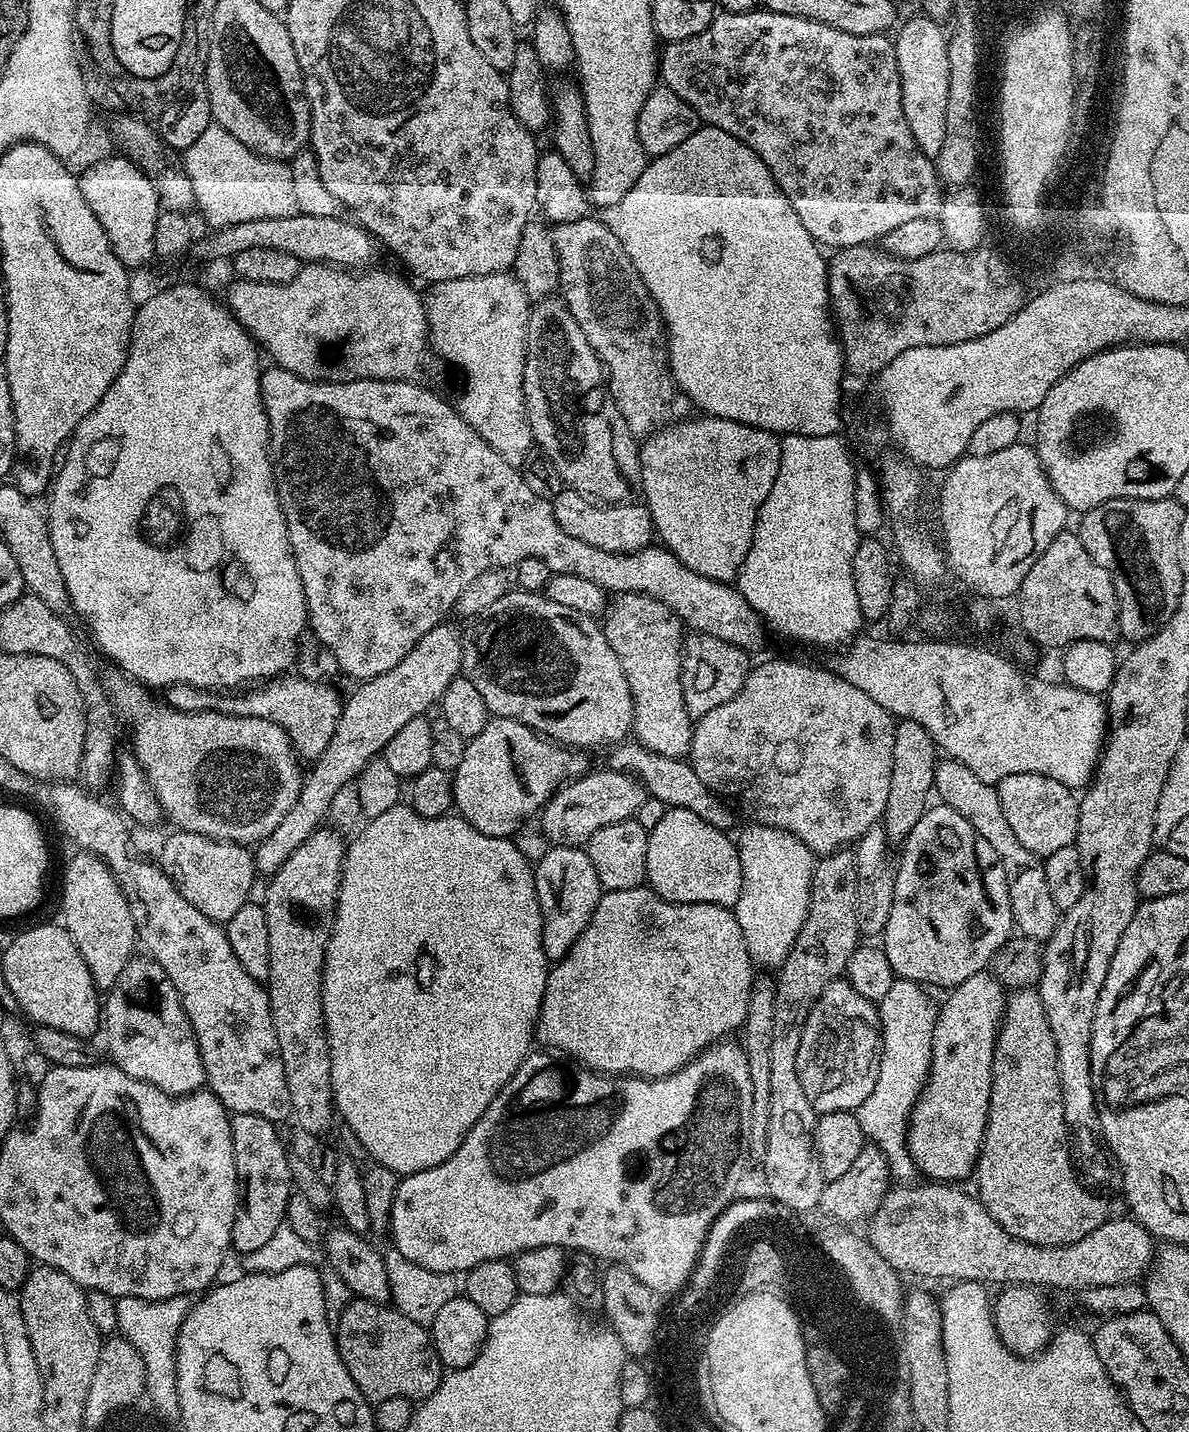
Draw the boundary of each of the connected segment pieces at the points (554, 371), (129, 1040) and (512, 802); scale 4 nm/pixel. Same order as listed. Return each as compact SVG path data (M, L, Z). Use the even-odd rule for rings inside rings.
M563 299L541 300L528 313L528 345L524 359L524 405L533 441L539 451L558 466L565 485L574 491L606 504L630 504L641 495L640 444L638 437L626 426L626 418L617 410L606 383L603 364L596 351L586 342L582 326L574 322L574 314L564 307Z
M147 954L133 955L132 959L126 962L122 974L118 974L118 982L114 982L107 996L102 1004L102 1028L103 1031L108 1031L108 1048L112 1051L111 1063L117 1064L123 1072L130 1074L130 1078L138 1078L162 1090L167 1096L179 1098L187 1096L189 1092L199 1092L205 1087L204 1067L194 1030L186 1018L186 1010L182 1010L182 1002L170 978L166 978L166 970L162 970L156 960Z
M489 719L482 734L463 746L464 753L461 754L460 761L456 764L456 772L452 776L452 803L458 815L470 822L474 830L491 836L515 837L527 825L524 823L532 815L533 819L561 786L579 780L590 768L587 758L584 757L587 755L583 751L555 743L533 728L513 720Z

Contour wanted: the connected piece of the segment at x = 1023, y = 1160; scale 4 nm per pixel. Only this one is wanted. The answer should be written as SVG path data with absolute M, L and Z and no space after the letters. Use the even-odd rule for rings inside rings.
M1036 988L1015 989L1006 1000L1004 1019L1000 1021L1000 1032L994 1046L988 1125L980 1158L976 1161L975 1180L980 1187L978 1199L986 1206L994 1222L1014 1234L1014 1238L1029 1240L1031 1244L1054 1246L1078 1242L1078 1238L1086 1238L1090 1230L1098 1230L1098 1226L1102 1226L1110 1216L1107 1202L1085 1187L1073 1167L1069 1127L1062 1110L1054 1034Z

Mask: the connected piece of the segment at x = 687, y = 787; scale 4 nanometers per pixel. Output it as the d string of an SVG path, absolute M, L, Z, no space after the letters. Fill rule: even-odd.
M634 740L617 745L611 752L613 753L608 758L607 767L611 771L625 771L637 776L647 795L658 798L669 808L690 810L691 813L698 815L715 829L727 832L732 830L735 811L723 800L723 797L710 791L709 787L698 777L698 774L694 773L691 763L683 757L656 754L646 750Z

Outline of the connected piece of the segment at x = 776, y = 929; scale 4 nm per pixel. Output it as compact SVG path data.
M755 822L738 836L740 865L742 866L742 894L734 906L738 926L742 926L742 938L746 938L748 952L757 965L765 964L768 970L779 969L790 954L794 942L798 938L798 930L802 930L802 922L808 913L808 899L812 885L814 853L808 849L794 834L786 830L778 830L774 826L766 826Z

